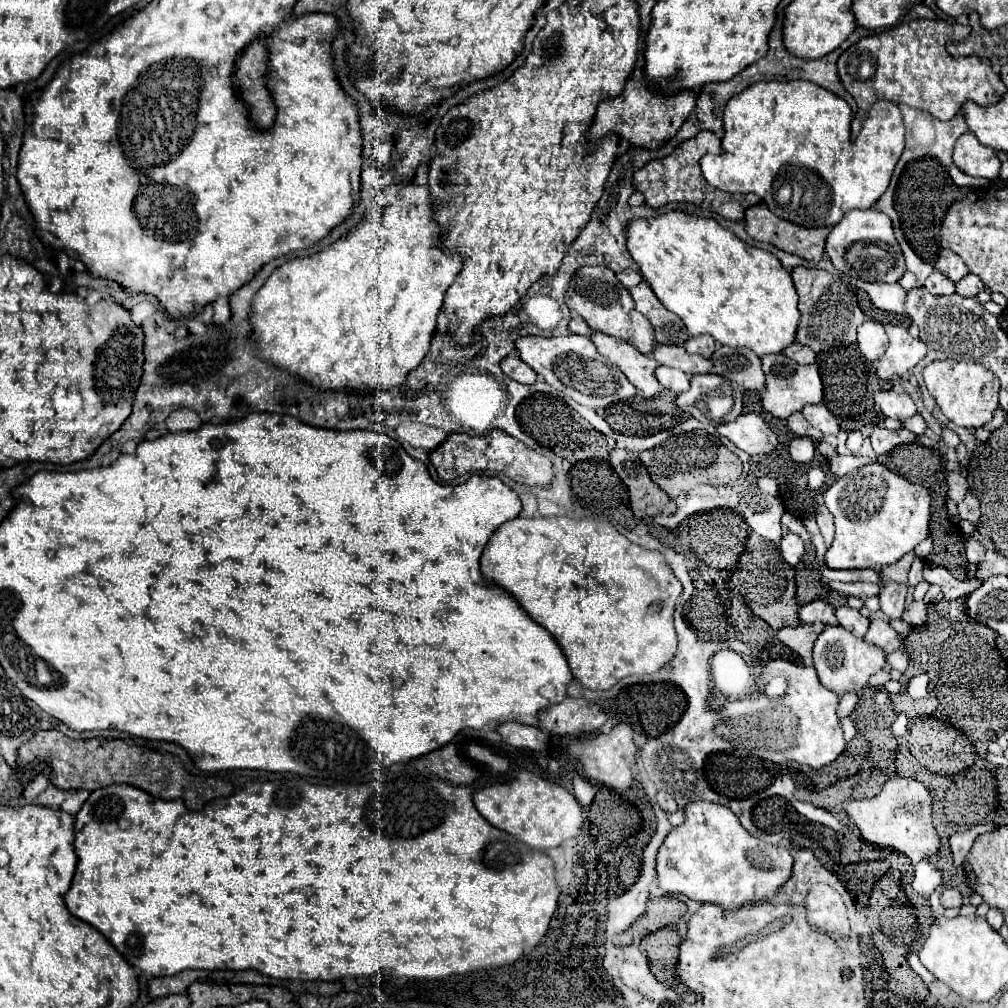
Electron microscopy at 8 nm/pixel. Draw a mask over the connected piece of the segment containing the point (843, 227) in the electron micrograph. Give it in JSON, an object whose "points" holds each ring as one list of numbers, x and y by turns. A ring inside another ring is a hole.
{"points":[[850,210,830,230,826,254,838,272,868,282,898,282,906,272,902,250,892,232,892,222,878,210]]}

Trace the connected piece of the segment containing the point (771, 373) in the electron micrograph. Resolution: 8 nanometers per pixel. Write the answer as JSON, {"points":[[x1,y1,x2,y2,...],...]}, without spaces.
{"points":[[778,352,762,356,762,370,766,374,766,390,762,394,762,406,766,412,778,418,788,418,792,412,802,410,806,404,818,404,822,400,822,380,816,364,802,366]]}

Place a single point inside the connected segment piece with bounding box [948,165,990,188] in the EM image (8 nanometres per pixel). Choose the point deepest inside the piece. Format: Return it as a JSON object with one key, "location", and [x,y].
{"location":[959,178]}

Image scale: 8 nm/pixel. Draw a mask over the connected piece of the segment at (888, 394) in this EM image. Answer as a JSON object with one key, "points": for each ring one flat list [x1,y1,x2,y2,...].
{"points":[[886,390,886,392,878,392,874,396,874,400,886,418,908,420,916,414,916,404,908,394,898,394,898,392]]}

